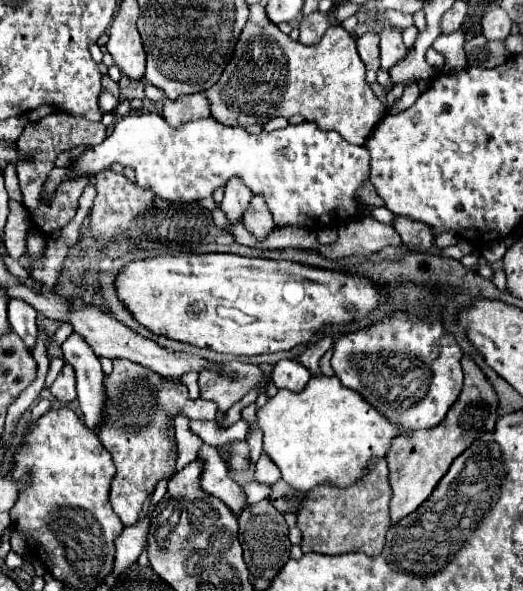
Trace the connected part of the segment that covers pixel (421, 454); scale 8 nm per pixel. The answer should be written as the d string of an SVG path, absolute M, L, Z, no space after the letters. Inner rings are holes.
M468 356L462 358L462 370L464 370L464 388L458 396L458 402L454 402L454 406L448 410L446 418L434 430L418 430L408 436L396 436L386 454L392 488L390 498L392 524L400 522L408 514L412 514L422 502L426 502L434 492L436 484L440 482L440 478L448 472L454 458L460 456L484 432L494 430L498 398L492 384Z

